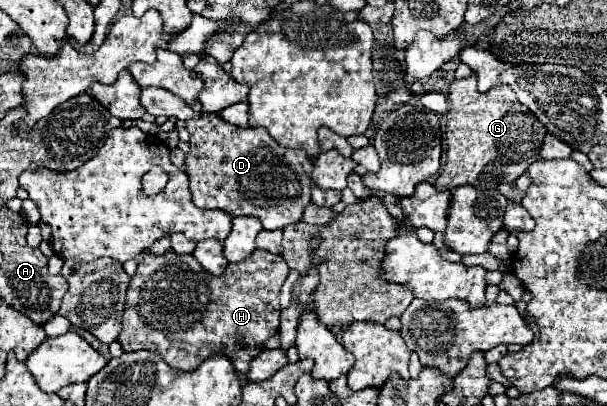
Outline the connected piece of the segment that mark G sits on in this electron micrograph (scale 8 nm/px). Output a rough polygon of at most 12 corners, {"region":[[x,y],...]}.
{"region":[[511,88],[447,94],[447,162],[435,188],[515,182],[545,126]]}

